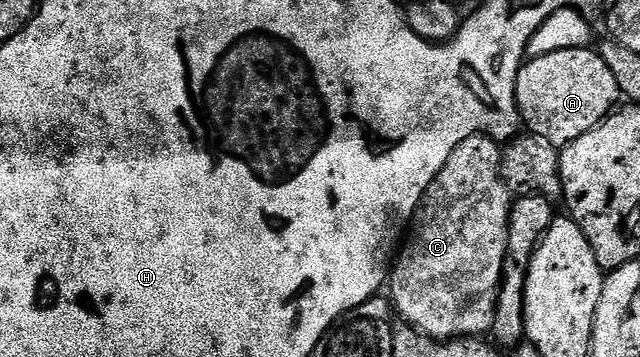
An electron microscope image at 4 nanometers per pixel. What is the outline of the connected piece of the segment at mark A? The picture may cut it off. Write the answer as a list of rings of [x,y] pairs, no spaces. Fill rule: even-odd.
[[[588,47],[529,59],[517,74],[517,108],[522,124],[532,134],[547,137],[558,149],[598,127],[618,106],[617,99],[619,88],[611,69],[596,50]]]

